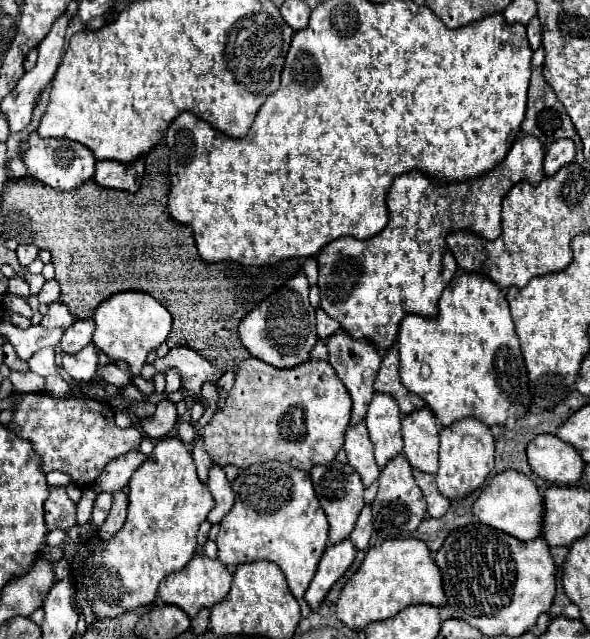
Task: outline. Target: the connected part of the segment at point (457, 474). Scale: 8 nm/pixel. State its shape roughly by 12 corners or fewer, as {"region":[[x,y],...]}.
{"region":[[476,418],[440,430],[436,484],[462,498],[494,468],[494,436]]}

